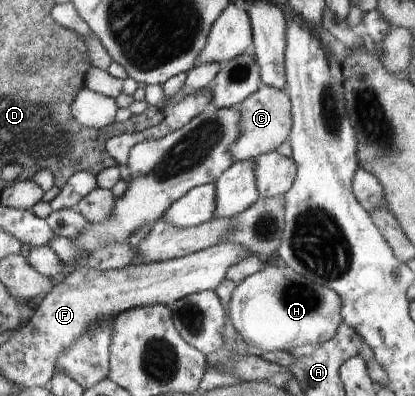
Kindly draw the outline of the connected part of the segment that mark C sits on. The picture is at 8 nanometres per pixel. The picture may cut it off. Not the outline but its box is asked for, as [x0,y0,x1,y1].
[230,86,292,161]

